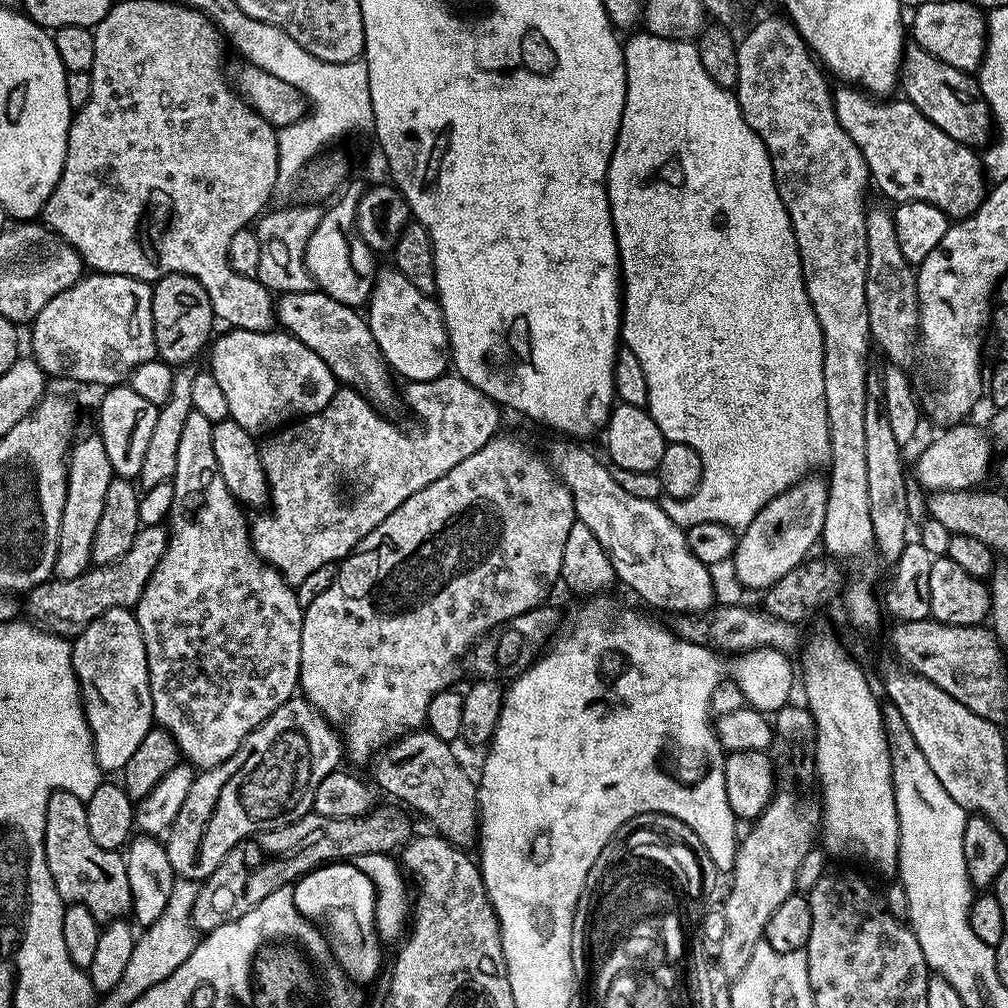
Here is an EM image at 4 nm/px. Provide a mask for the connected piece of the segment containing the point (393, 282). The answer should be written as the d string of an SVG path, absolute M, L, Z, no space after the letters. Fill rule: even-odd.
M387 267L377 271L376 286L366 305L374 342L378 342L384 361L397 377L405 376L403 379L408 382L437 380L450 368L448 330L439 303L429 293L418 290L395 267Z

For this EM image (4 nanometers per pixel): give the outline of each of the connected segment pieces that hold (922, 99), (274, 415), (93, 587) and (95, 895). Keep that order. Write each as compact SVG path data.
M914 42L904 45L904 57L900 59L899 87L903 95L938 130L950 134L958 142L976 150L987 145L994 136L992 111L980 89L980 81L973 73L963 72L954 66L946 66L942 58L934 58L922 46Z
M233 328L218 336L210 344L210 370L222 394L226 394L230 419L252 436L263 437L305 416L321 412L336 393L338 381L330 366L326 366L310 346L298 342L283 330L255 332Z
M161 525L141 527L133 545L115 564L102 564L78 578L58 580L49 578L26 596L26 616L31 623L65 638L75 638L96 616L111 608L132 608L140 600L144 587L154 574L164 552L166 532Z
M52 792L46 802L44 853L46 866L54 878L54 886L65 905L81 904L101 922L127 917L132 910L130 882L126 878L124 856L120 852L94 846L90 830L86 830L85 801L69 792Z

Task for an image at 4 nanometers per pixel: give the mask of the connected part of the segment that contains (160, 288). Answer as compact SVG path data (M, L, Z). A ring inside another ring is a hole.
M175 272L155 281L152 287L151 313L154 317L154 338L157 357L173 366L186 366L209 345L216 324L209 294L190 275Z

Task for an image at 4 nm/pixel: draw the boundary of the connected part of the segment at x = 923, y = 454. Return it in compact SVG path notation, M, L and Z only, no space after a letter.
M957 422L951 426L945 427L941 436L936 436L920 452L920 457L916 460L916 480L922 487L928 488L929 493L949 492L950 490L972 490L984 480L984 475L989 475L990 464L988 468L988 455L994 452L993 445L990 443L990 437L983 427L969 422Z

